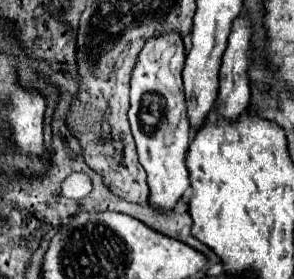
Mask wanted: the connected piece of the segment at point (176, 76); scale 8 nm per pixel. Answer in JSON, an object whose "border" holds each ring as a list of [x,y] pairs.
{"border":[[[162,32],[146,40],[138,54],[130,80],[130,110],[128,120],[136,140],[140,164],[148,172],[148,186],[152,206],[170,210],[184,196],[188,182],[188,168],[184,154],[192,140],[190,120],[186,110],[186,94],[182,86],[182,70],[186,62],[186,46],[178,32]]]}

